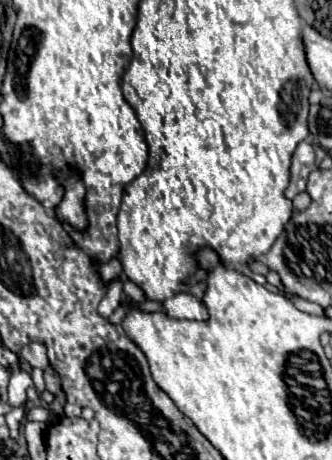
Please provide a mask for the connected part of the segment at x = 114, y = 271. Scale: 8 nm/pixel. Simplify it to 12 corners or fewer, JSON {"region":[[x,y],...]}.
{"region":[[114,258],[108,264],[96,264],[98,274],[110,282],[122,274],[120,262]]}

